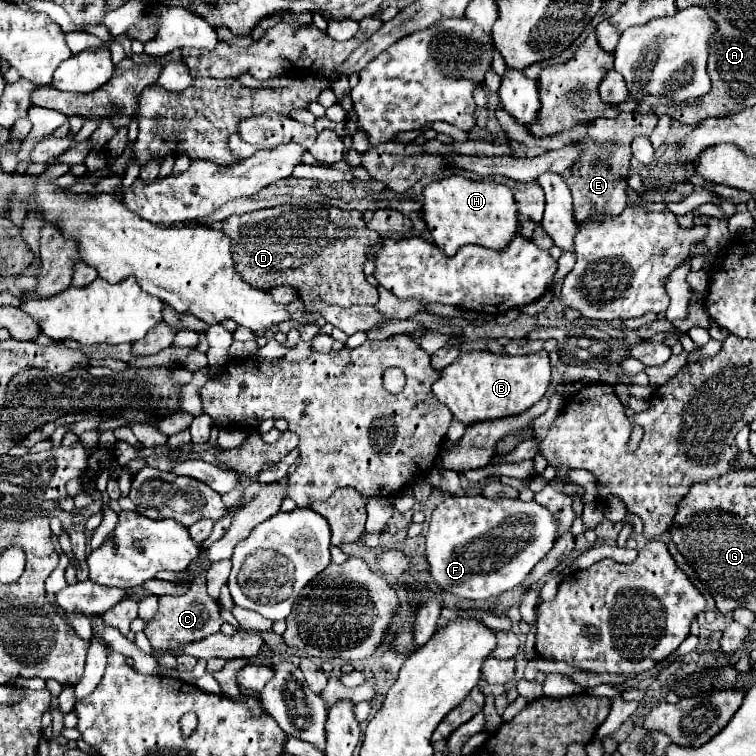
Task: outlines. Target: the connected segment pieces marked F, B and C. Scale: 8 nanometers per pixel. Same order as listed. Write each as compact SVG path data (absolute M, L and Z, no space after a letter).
M446 497L432 513L426 533L426 559L434 585L462 599L496 597L520 585L532 567L552 549L556 521L536 501Z
M470 351L460 355L452 365L444 367L440 375L442 377L432 385L434 397L452 411L454 419L468 427L482 421L518 415L536 405L550 385L550 359L548 351L524 357Z
M200 575L194 581L194 585L188 589L188 593L184 593L184 595L162 595L158 599L158 611L146 623L144 633L146 633L152 649L170 651L172 655L180 655L182 645L194 643L194 641L200 641L200 639L212 635L212 633L218 633L222 623L224 621L220 617L220 605L216 599L212 599L206 593L206 579L204 579L204 575Z

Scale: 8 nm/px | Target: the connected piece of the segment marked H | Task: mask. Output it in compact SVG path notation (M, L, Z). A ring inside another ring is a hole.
M446 177L442 181L436 181L424 189L424 221L426 227L434 239L434 243L446 253L446 255L456 255L456 251L462 245L482 245L494 251L506 249L508 241L518 233L518 209L516 201L512 197L512 191L506 185L498 183L488 183L488 181L472 181L466 177Z

